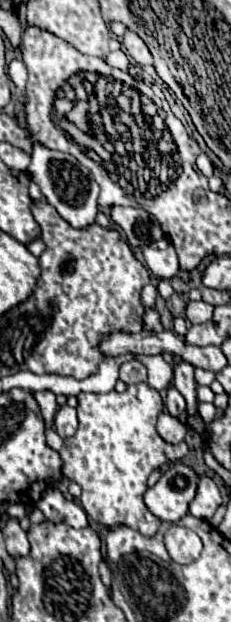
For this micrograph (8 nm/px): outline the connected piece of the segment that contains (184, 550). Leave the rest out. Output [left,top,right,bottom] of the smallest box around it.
[164,525,202,565]

